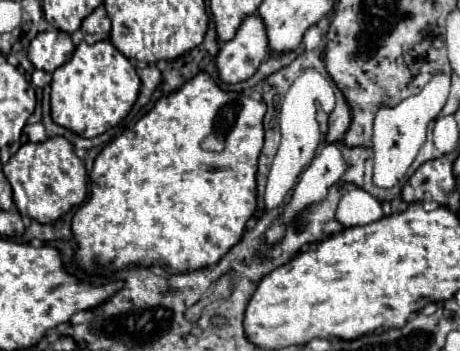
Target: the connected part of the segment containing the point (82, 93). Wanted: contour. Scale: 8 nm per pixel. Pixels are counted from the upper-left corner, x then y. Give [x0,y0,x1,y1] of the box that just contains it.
[52,40,140,138]

